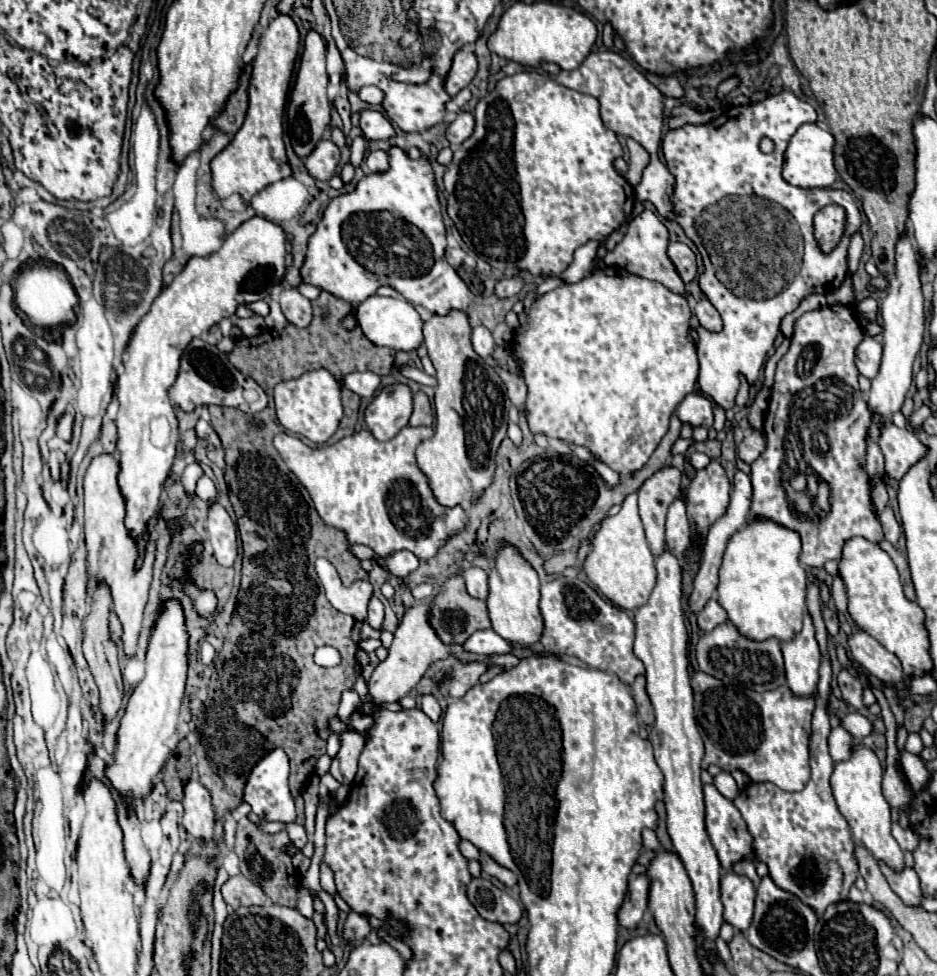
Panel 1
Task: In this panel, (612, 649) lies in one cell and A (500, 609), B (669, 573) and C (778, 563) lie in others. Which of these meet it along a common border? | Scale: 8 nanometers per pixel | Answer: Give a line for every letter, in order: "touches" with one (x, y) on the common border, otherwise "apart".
A: touches (540, 614)
B: touches (632, 645)
C: apart

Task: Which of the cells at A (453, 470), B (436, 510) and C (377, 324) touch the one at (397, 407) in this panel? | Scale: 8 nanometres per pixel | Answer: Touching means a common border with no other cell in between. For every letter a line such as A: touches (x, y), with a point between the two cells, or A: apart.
A: apart
B: touches (385, 440)
C: apart

